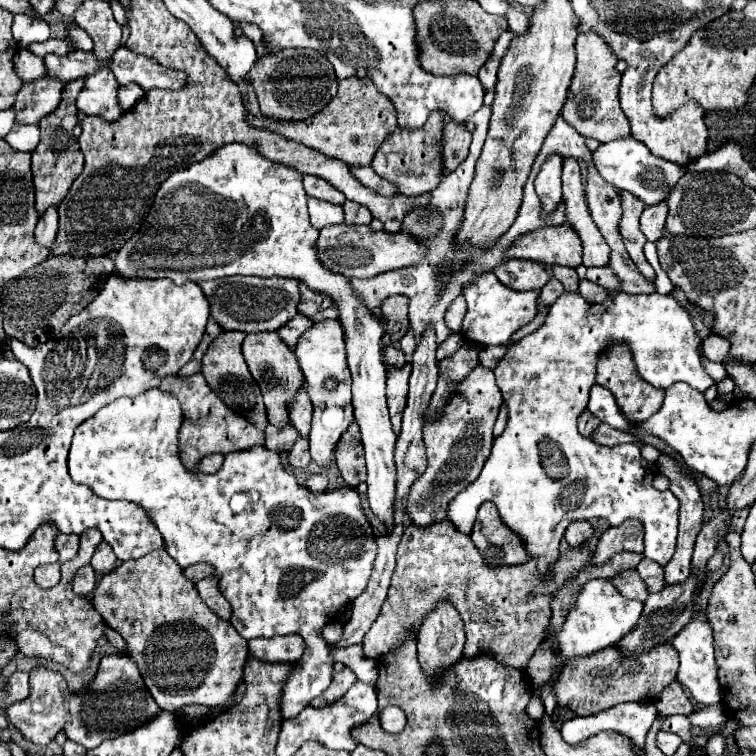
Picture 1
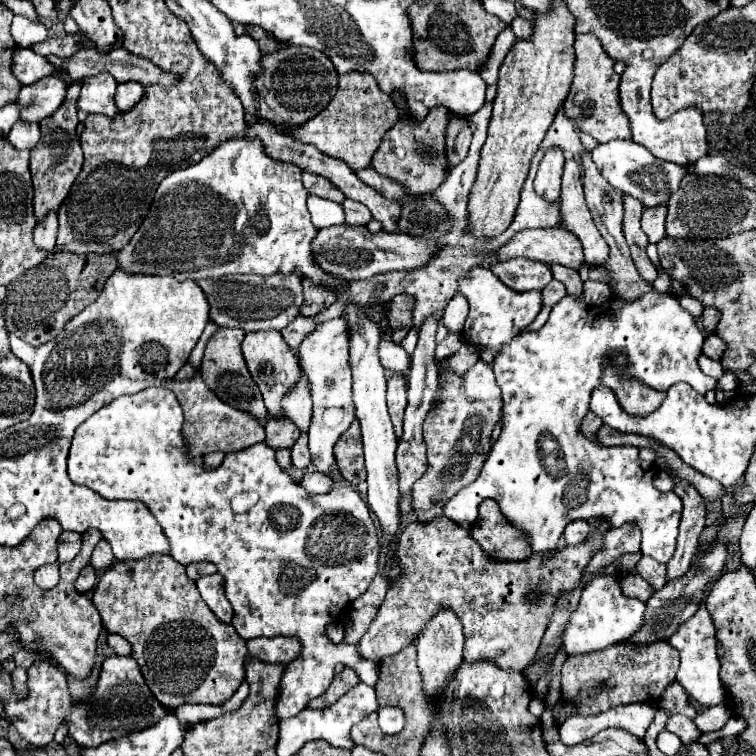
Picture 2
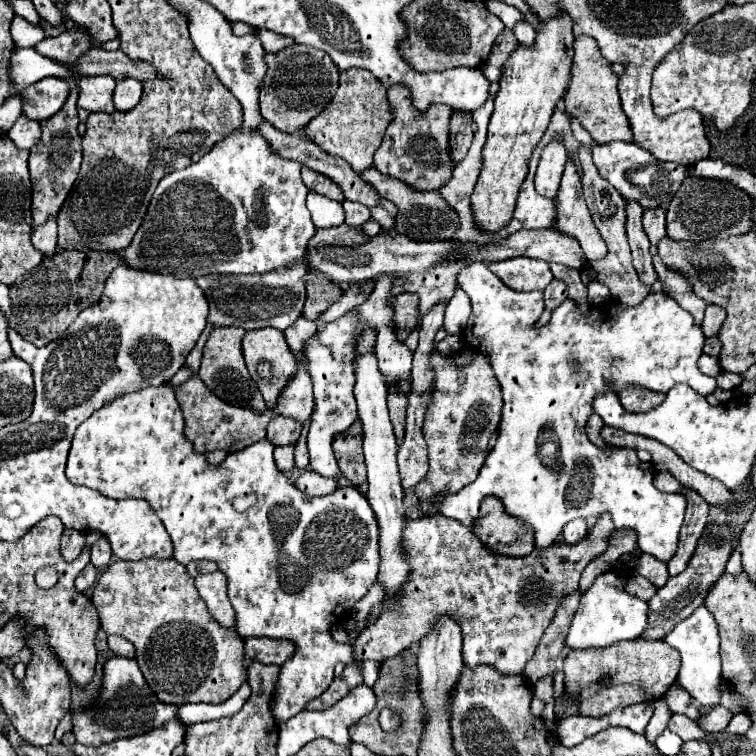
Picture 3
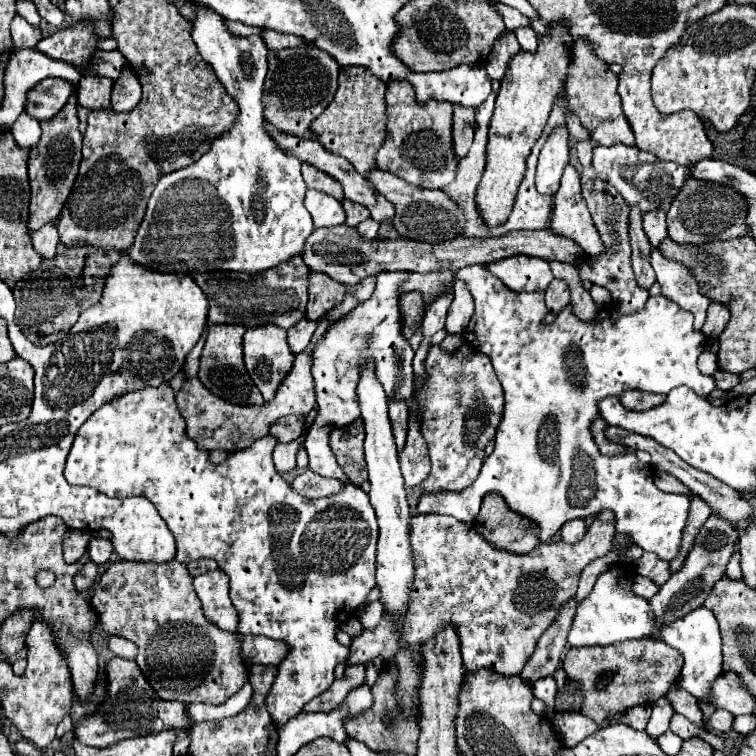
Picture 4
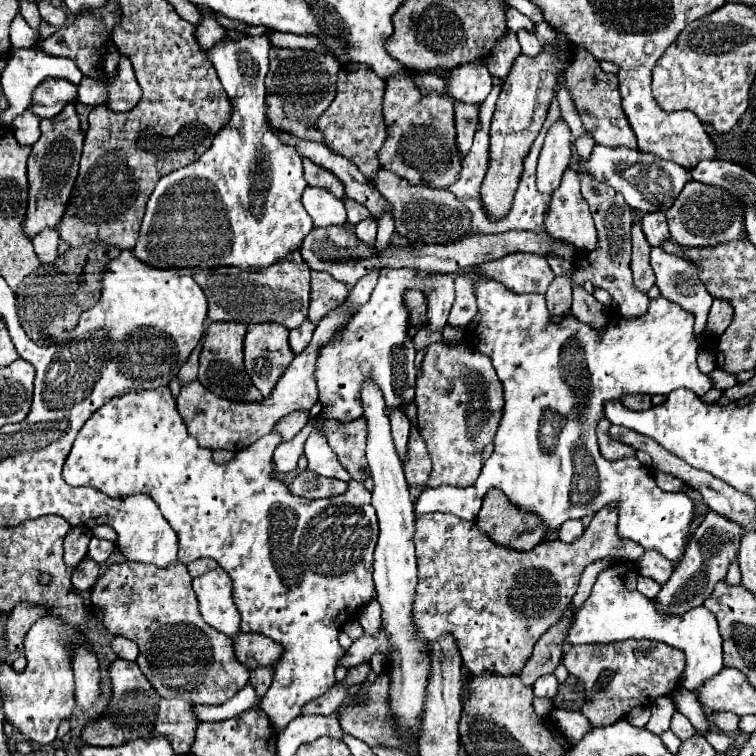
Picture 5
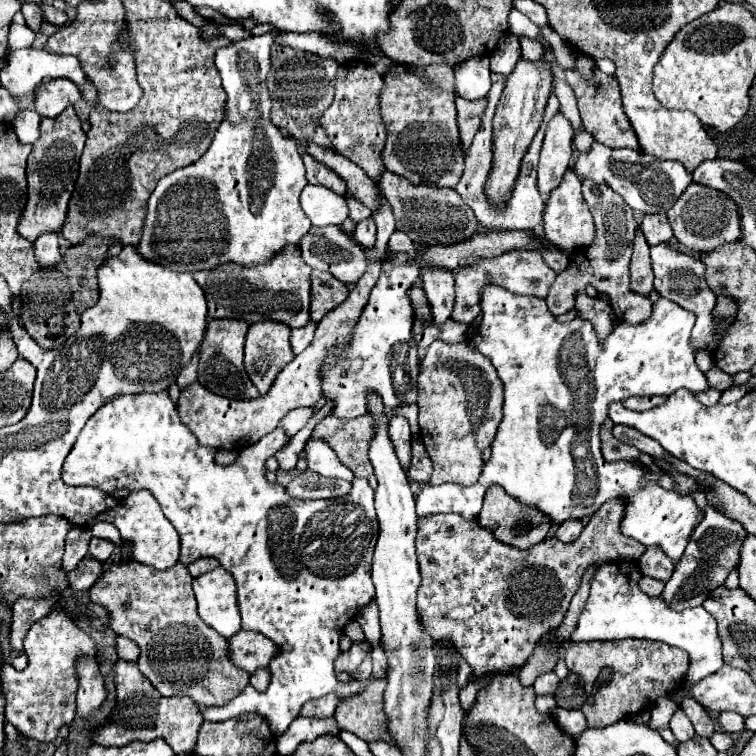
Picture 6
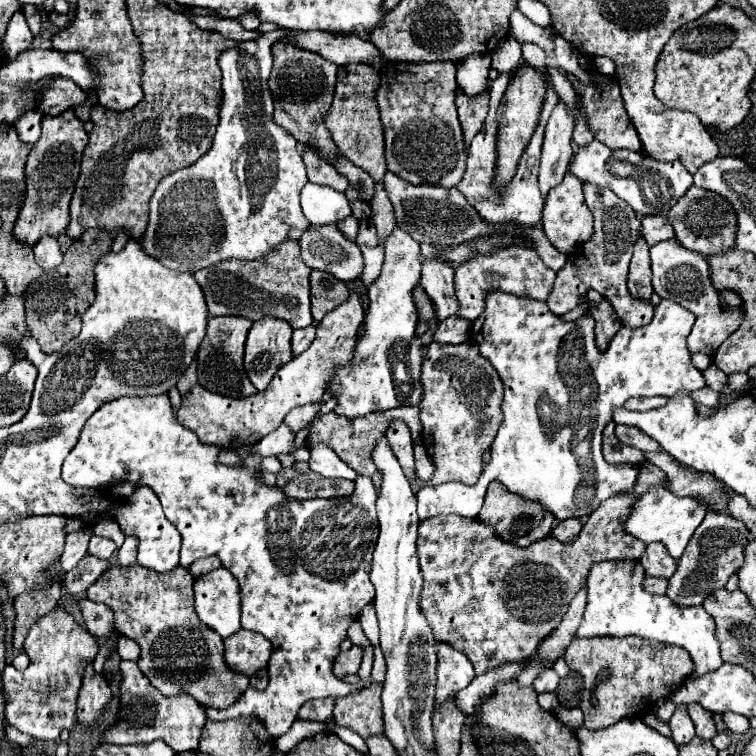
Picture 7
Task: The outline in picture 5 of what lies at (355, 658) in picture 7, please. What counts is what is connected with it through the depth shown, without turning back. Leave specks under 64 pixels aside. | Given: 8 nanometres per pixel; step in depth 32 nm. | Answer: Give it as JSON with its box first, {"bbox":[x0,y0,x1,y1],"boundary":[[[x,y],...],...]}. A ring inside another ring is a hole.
{"bbox":[338,630,388,670],"boundary":[[[380,630],[380,634],[374,638],[374,636],[368,636],[364,634],[360,640],[354,640],[350,650],[338,660],[338,668],[344,668],[344,670],[352,670],[356,668],[358,664],[362,664],[364,660],[368,660],[374,652],[384,652],[388,654],[388,638],[384,636],[384,630]]]}

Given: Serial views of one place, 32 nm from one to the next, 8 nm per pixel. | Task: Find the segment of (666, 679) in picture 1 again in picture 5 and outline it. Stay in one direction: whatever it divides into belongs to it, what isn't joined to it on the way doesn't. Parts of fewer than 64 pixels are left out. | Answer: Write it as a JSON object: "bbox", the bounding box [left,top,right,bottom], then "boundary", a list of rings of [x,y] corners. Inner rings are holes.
{"bbox":[564,640,686,726],"boundary":[[[624,640],[616,644],[578,644],[568,646],[564,652],[564,666],[570,674],[584,682],[586,702],[582,714],[592,726],[608,726],[624,716],[632,708],[652,706],[656,698],[668,696],[680,688],[680,678],[686,668],[686,656],[680,650],[668,646],[668,650],[642,650],[644,642]]]}

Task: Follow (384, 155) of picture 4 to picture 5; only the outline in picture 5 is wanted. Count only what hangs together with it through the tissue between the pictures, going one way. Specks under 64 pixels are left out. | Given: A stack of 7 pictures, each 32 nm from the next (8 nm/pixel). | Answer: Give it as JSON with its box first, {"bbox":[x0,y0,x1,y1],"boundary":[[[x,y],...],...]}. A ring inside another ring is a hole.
{"bbox":[380,70,462,188],"boundary":[[[402,70],[402,72],[398,72],[396,76],[392,76],[392,78],[388,78],[386,80],[386,88],[384,88],[384,102],[382,102],[382,112],[384,112],[384,122],[386,122],[386,130],[388,130],[388,138],[386,138],[386,142],[384,142],[384,148],[380,150],[380,164],[382,164],[382,168],[386,168],[386,170],[390,170],[390,172],[394,172],[394,174],[398,174],[398,176],[402,176],[402,178],[406,178],[410,184],[424,184],[424,186],[430,186],[430,188],[448,188],[452,182],[456,182],[456,176],[460,176],[460,160],[462,160],[462,156],[460,156],[460,152],[458,152],[458,148],[456,148],[456,122],[454,122],[454,100],[448,100],[448,96],[444,96],[444,94],[440,94],[440,92],[428,92],[428,94],[422,94],[420,92],[420,86],[418,86],[418,82],[416,82],[416,74],[420,74],[420,72],[412,72],[412,70]]]}

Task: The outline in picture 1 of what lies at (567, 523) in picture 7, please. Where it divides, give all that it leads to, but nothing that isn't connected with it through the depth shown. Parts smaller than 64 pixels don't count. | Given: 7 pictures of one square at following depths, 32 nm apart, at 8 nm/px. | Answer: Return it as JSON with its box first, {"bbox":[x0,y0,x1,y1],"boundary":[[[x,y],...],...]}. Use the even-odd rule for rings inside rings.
{"bbox":[564,522,592,546],"boundary":[[[572,522],[568,528],[566,528],[566,534],[564,534],[564,538],[568,540],[568,544],[570,546],[580,546],[580,544],[584,544],[590,536],[592,536],[592,526],[590,526],[590,522]]]}

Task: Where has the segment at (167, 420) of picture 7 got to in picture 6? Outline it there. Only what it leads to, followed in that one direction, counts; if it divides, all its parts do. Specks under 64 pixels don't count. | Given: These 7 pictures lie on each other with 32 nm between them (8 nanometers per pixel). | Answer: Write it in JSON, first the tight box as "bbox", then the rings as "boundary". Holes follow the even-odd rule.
{"bbox":[62,392,378,736],"boundary":[[[168,392],[136,394],[114,398],[94,412],[82,428],[62,468],[62,480],[70,486],[94,486],[106,494],[114,494],[118,488],[130,488],[132,492],[140,488],[154,490],[164,516],[180,534],[180,562],[188,566],[202,556],[216,556],[220,564],[234,576],[238,586],[242,628],[260,632],[266,638],[272,638],[272,642],[278,646],[278,654],[268,666],[272,680],[266,692],[257,693],[248,686],[242,690],[242,694],[238,694],[238,698],[232,700],[232,704],[226,704],[224,708],[204,708],[202,714],[206,720],[216,722],[256,712],[266,718],[274,736],[280,736],[288,730],[304,702],[322,698],[330,692],[348,697],[366,688],[367,681],[339,681],[334,674],[334,660],[340,654],[338,640],[344,636],[344,626],[356,618],[360,608],[374,600],[370,566],[378,538],[374,488],[366,478],[354,478],[350,494],[330,500],[298,500],[288,496],[280,484],[266,482],[262,468],[264,460],[286,448],[288,442],[290,438],[286,436],[284,428],[276,428],[256,444],[244,448],[234,464],[216,464],[216,448],[198,444],[196,436],[180,422]]]}

